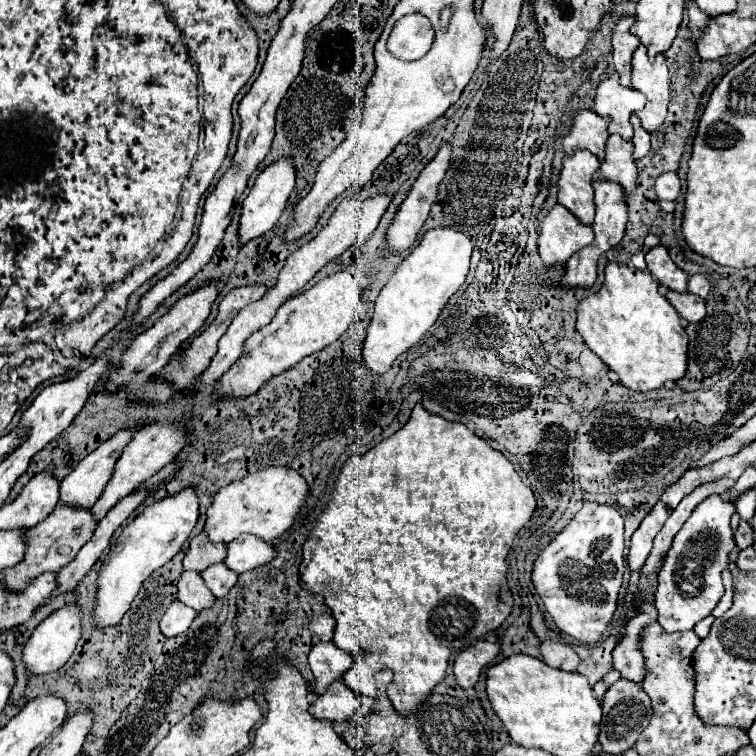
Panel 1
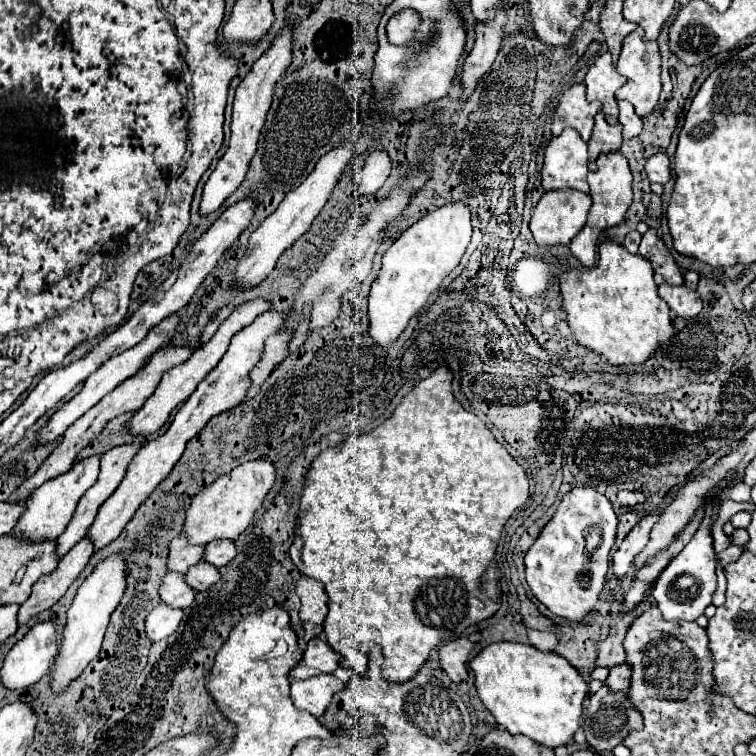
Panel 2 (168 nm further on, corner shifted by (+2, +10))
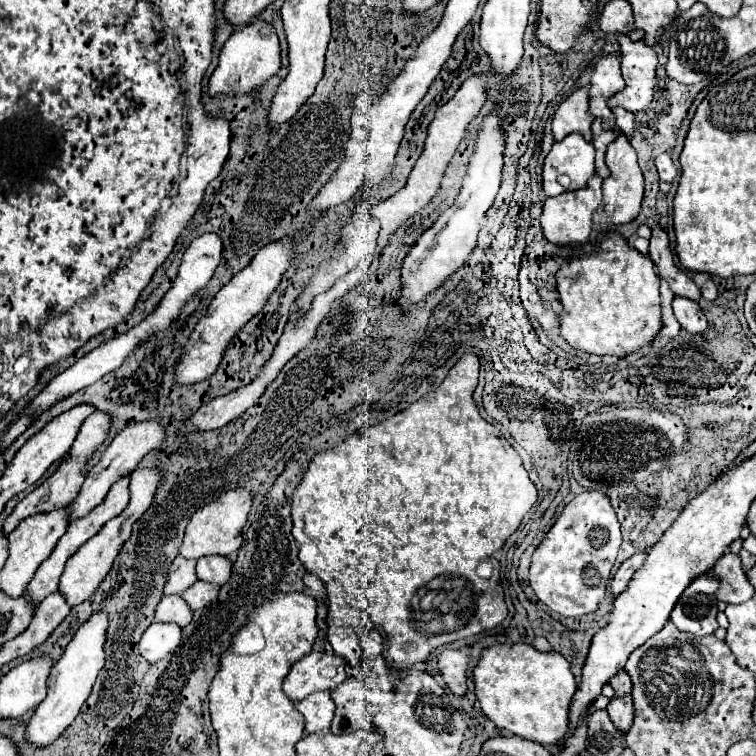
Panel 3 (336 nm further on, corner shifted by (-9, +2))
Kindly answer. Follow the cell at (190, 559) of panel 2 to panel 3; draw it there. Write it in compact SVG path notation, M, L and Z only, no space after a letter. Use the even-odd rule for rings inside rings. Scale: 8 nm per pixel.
M177 556L167 572L167 584L163 588L163 594L183 594L195 582L195 560L185 560L183 556Z

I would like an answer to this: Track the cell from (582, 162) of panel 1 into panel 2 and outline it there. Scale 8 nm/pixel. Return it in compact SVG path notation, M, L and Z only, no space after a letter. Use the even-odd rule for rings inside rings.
M572 128L554 136L544 154L544 190L580 190L588 194L588 144Z

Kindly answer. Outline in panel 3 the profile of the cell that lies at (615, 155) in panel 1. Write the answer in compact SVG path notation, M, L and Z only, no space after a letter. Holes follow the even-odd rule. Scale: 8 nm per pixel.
M595 118L591 130L593 130L593 146L595 146L595 152L597 152L597 156L595 156L595 168L603 168L605 150L607 150L607 146L615 140L617 132L615 132L615 130L603 130L599 118Z

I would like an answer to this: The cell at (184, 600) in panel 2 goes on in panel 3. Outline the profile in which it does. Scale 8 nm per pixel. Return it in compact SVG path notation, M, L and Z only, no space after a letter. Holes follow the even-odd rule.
M163 596L155 608L155 622L171 622L177 626L187 626L191 622L191 610L181 596Z

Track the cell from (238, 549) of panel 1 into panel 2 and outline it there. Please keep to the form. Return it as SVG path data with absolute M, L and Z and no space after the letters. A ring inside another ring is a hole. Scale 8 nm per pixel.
M222 538L222 540L212 540L210 544L206 544L206 554L204 554L204 560L222 568L226 566L228 562L234 560L234 556L238 554L236 550L236 540L230 540L230 538Z

